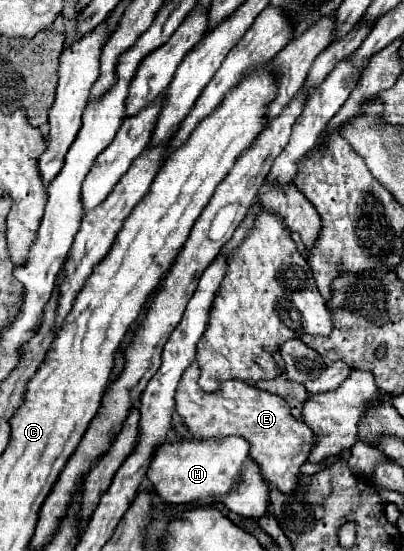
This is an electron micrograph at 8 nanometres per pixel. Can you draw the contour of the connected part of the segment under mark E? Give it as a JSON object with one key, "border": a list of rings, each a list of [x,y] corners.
{"border":[[[196,362],[182,374],[180,386],[176,388],[176,412],[182,422],[190,428],[196,438],[214,440],[228,436],[242,436],[250,442],[250,454],[258,462],[262,476],[272,482],[278,490],[292,490],[300,476],[300,466],[308,462],[308,454],[314,446],[314,432],[306,422],[292,418],[288,404],[278,394],[268,394],[256,386],[240,380],[228,380],[218,392],[206,394],[198,386]]]}

